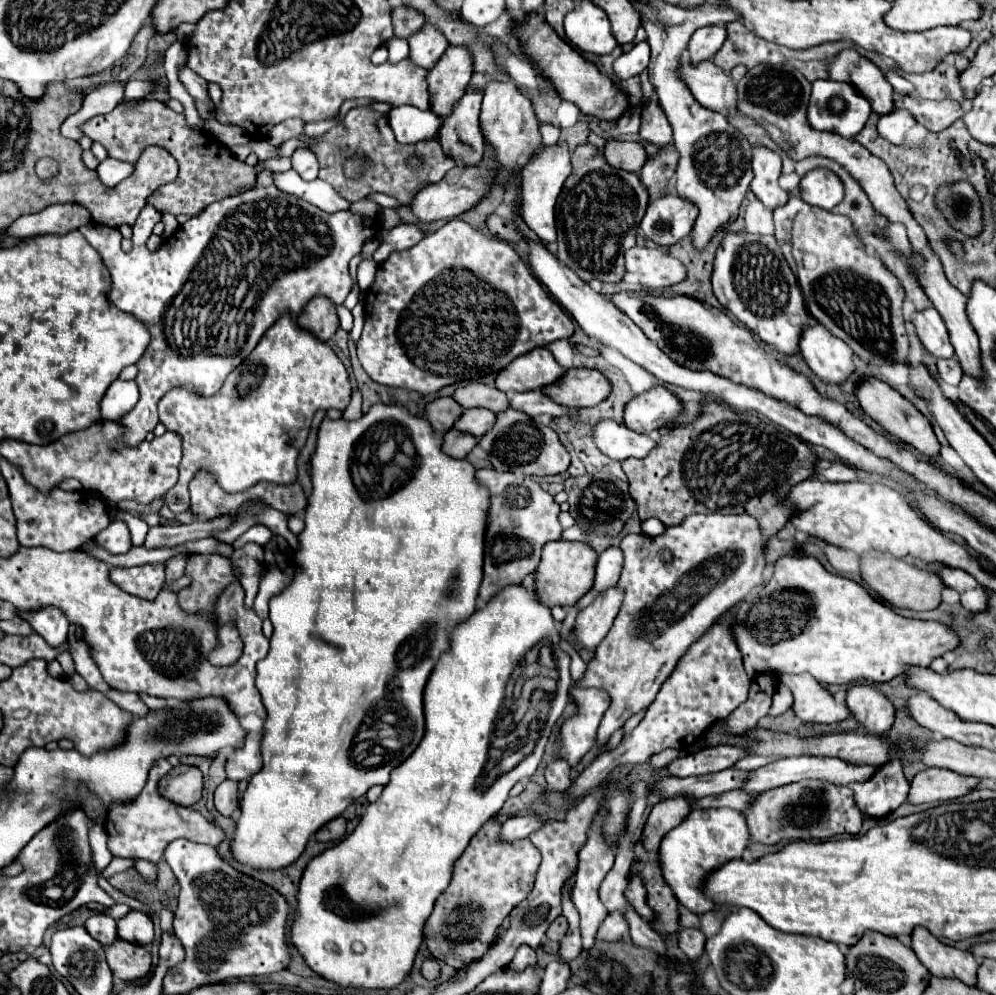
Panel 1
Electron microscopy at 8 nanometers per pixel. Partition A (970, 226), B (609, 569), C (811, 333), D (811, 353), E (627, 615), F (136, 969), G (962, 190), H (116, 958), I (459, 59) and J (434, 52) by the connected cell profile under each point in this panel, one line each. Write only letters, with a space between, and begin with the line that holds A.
A G
B
C D
E
F H
I
J

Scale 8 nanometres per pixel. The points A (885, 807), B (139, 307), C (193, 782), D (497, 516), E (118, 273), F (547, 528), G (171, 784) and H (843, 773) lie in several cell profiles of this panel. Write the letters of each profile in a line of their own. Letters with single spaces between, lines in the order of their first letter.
A
B E
C G
D F
H

